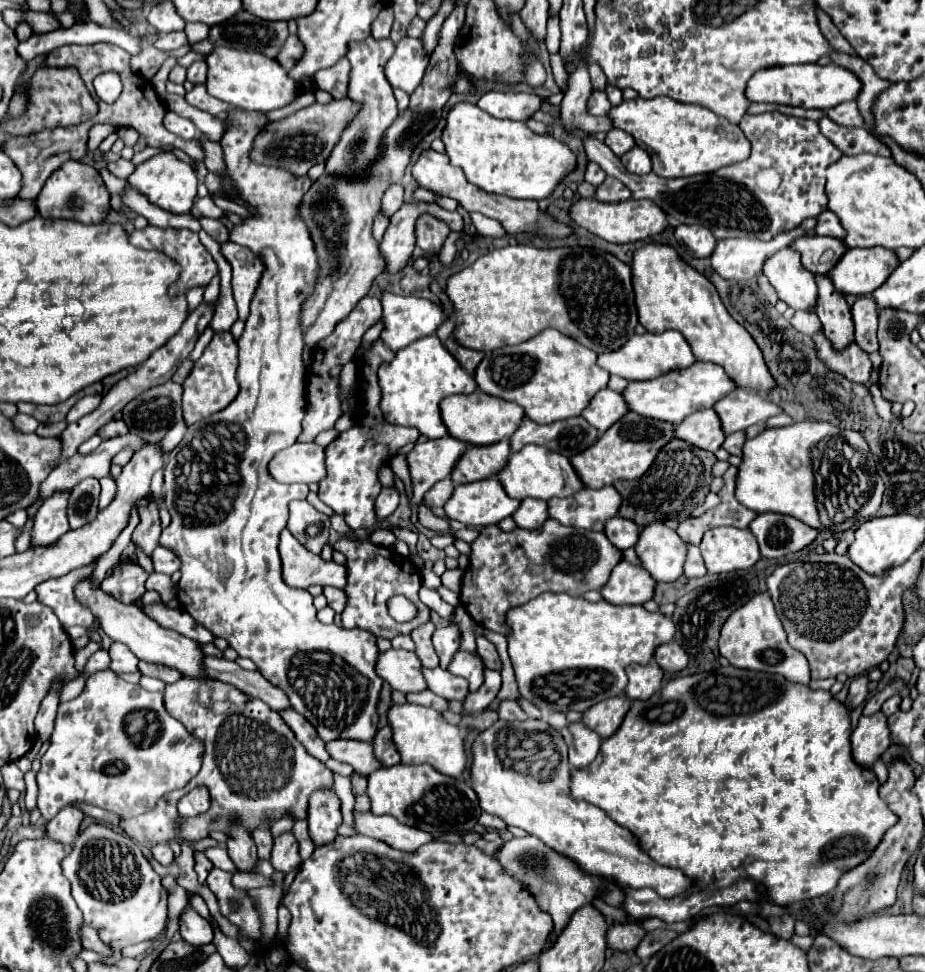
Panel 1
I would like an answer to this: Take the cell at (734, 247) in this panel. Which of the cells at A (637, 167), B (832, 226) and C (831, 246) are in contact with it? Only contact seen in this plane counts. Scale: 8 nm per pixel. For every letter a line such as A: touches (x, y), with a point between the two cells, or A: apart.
A: apart
B: touches (815, 225)
C: touches (799, 236)

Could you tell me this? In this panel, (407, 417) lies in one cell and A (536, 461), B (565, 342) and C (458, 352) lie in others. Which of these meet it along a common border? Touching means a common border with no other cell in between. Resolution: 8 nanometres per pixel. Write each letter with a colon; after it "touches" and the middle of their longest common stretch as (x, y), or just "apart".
A: apart
B: touches (475, 381)
C: touches (456, 360)

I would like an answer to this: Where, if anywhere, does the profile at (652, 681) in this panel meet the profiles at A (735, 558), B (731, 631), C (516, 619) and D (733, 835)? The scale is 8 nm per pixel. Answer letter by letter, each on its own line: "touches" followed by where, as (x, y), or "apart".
A: apart
B: apart
C: touches (630, 665)
D: touches (652, 695)

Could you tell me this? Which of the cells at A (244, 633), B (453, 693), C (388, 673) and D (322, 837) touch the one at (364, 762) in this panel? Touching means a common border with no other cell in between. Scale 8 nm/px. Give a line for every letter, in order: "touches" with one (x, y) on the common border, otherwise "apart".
A: touches (349, 739)
B: apart
C: apart
D: apart

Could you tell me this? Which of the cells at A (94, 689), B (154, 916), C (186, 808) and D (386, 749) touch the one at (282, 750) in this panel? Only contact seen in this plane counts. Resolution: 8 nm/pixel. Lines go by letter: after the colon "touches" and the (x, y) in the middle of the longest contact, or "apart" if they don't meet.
A: touches (192, 777)
B: touches (132, 838)
C: touches (189, 791)
D: apart

